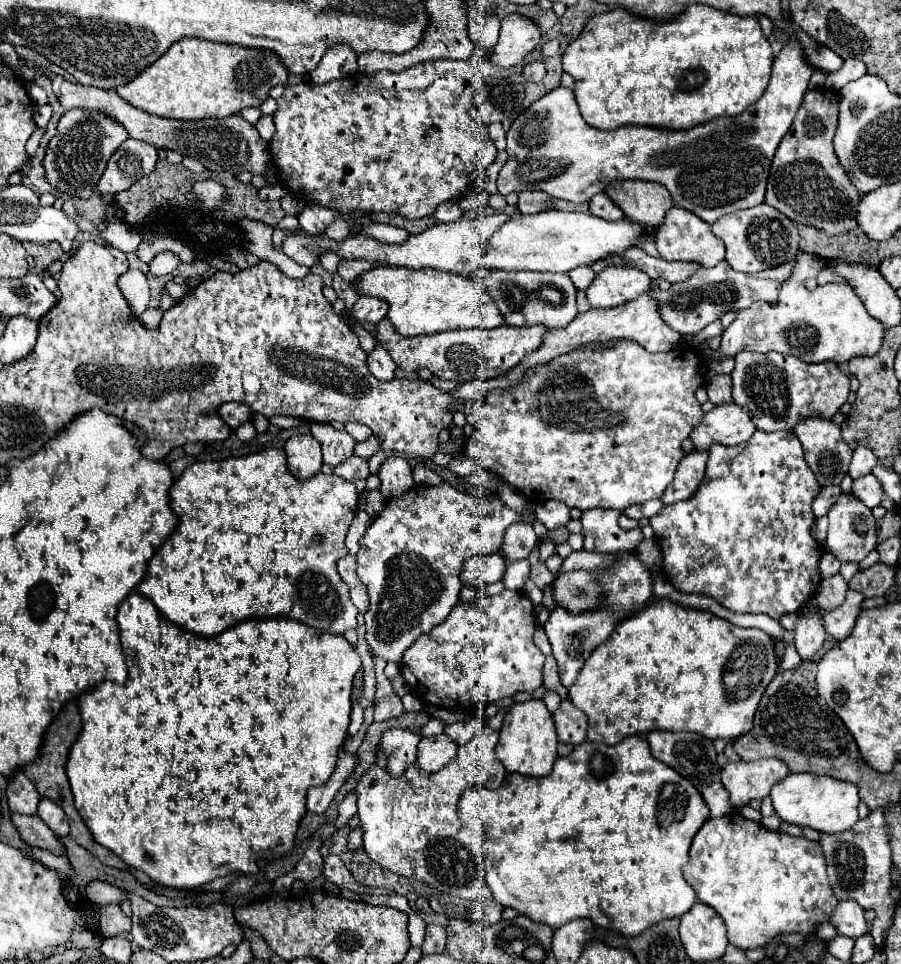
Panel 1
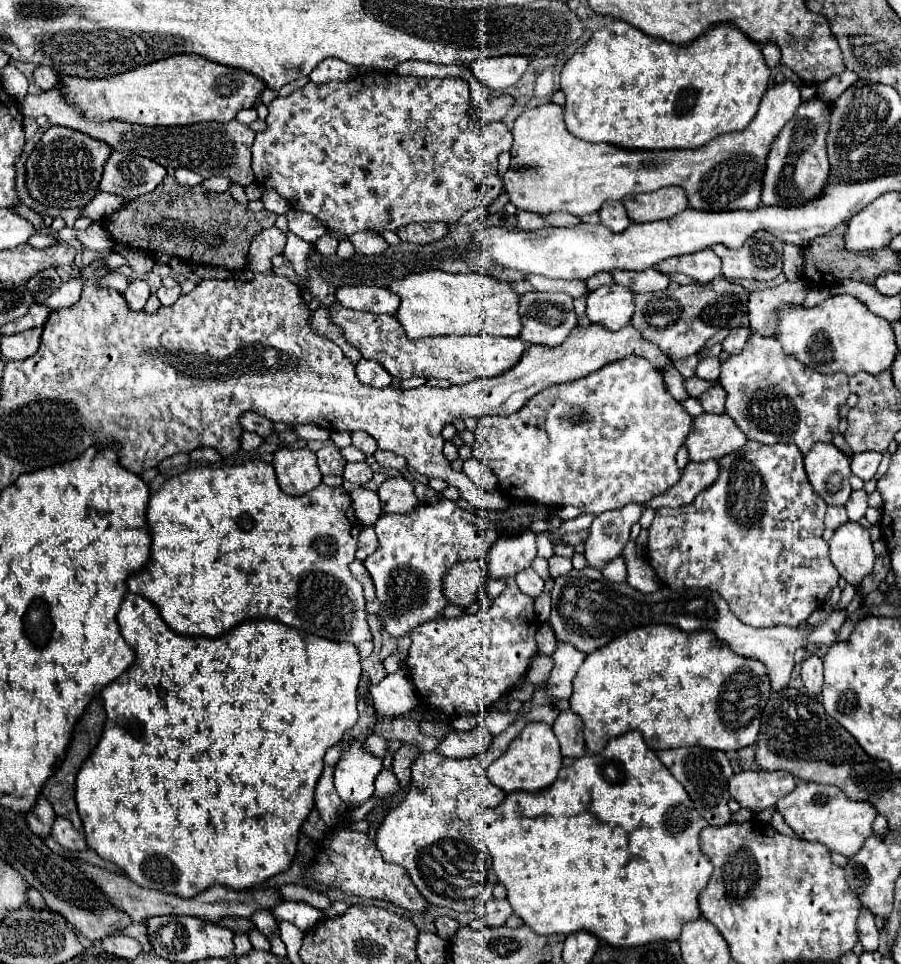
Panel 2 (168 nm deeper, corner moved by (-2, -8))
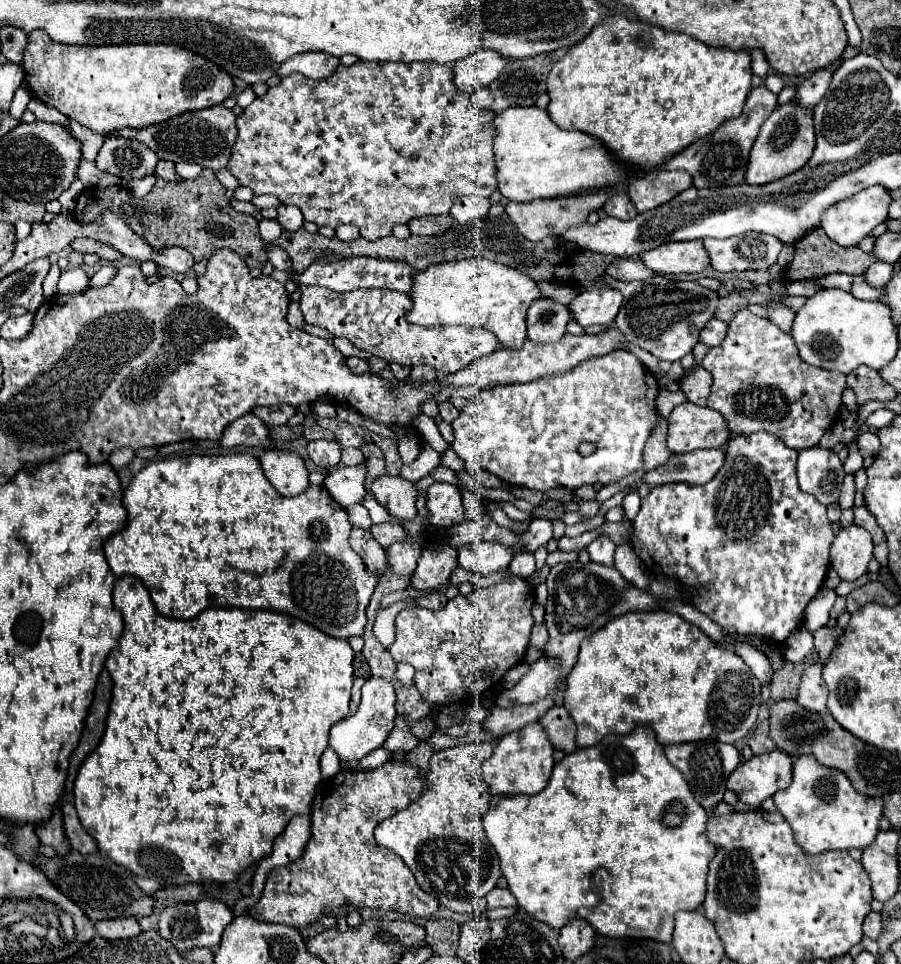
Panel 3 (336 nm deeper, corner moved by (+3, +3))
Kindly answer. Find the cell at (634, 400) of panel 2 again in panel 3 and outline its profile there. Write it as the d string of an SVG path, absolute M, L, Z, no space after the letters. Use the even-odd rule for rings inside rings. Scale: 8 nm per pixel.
M613 350L601 358L589 358L589 362L581 362L581 366L567 370L565 374L547 374L545 378L527 384L481 390L461 410L459 418L451 422L455 434L451 448L463 460L463 470L471 474L491 472L511 486L541 492L555 486L571 490L583 484L607 486L643 466L643 448L659 416L655 408L657 392L659 386L655 376L645 370L637 356L625 350ZM583 440L593 440L597 444L595 454L579 454L577 448Z

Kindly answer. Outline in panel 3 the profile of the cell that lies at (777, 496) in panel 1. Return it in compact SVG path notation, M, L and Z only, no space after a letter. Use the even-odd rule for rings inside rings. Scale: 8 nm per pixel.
M757 432L749 436L733 436L727 444L727 458L723 468L717 472L717 476L703 484L703 486L687 486L687 494L681 494L681 484L661 484L655 486L643 500L641 500L641 510L637 518L633 520L633 532L631 532L631 546L635 554L643 560L643 564L653 572L669 578L677 578L683 586L705 586L705 594L697 598L689 598L693 606L697 606L703 614L707 614L715 624L723 628L723 632L729 638L735 638L735 634L751 634L751 636L761 636L761 638L773 638L775 642L785 642L787 636L803 626L803 612L807 604L815 598L815 594L821 590L825 574L829 570L829 546L833 542L833 530L831 522L827 518L825 506L819 504L813 496L805 494L799 484L797 484L797 474L795 474L795 464L797 464L797 450L787 448L777 436Z

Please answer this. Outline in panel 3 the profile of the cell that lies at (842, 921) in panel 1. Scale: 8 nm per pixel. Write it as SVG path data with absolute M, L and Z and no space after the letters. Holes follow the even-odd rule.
M871 912L867 918L865 918L865 924L863 924L863 932L865 932L865 936L867 938L871 938L871 940L877 940L879 938L879 934L881 934L881 914L877 914L877 912Z

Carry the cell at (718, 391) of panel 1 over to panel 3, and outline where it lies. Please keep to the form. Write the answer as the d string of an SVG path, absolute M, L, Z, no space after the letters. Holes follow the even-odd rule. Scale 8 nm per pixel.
M697 366L691 372L687 372L681 382L679 382L681 390L687 396L687 402L693 402L697 406L707 406L707 396L711 392L711 374Z

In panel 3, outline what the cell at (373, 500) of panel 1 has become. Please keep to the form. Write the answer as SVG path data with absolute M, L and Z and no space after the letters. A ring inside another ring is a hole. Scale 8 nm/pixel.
M361 462L361 466L343 466L331 472L323 484L333 496L333 500L339 502L343 508L347 508L363 500L365 476L367 476L367 464Z

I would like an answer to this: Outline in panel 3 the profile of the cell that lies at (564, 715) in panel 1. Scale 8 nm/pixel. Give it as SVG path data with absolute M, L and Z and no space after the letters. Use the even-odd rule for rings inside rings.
M553 706L551 710L547 710L539 724L545 728L551 744L557 750L563 750L565 754L575 752L575 722L563 706Z

